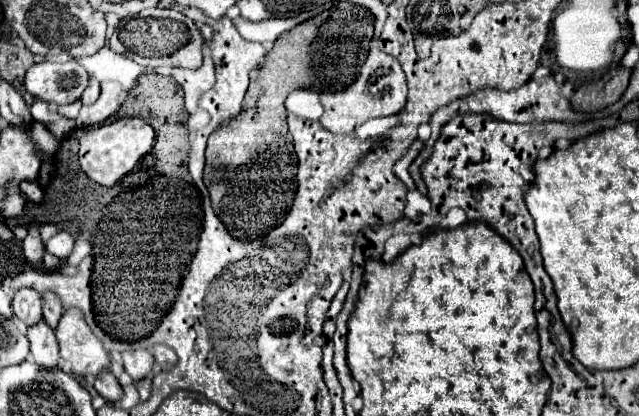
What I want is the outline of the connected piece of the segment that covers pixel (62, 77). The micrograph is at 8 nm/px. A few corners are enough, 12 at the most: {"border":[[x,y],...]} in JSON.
{"border":[[34,63],[24,85],[52,105],[78,101],[88,87],[86,69]]}

